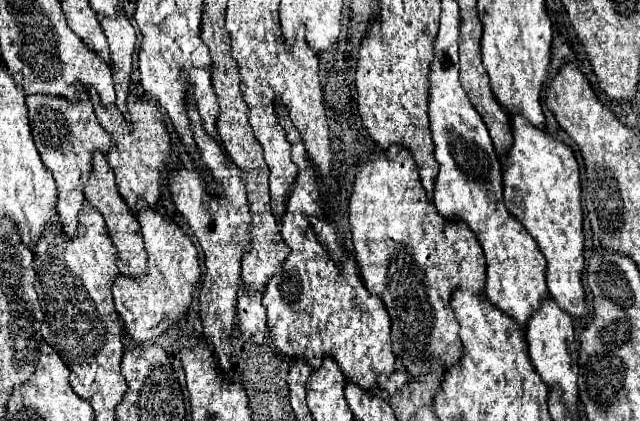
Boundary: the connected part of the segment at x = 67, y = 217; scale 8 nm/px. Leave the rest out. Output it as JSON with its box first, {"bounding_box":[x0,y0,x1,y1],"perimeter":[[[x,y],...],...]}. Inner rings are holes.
{"bounding_box":[26,96,114,240],"perimeter":[[[32,96],[26,98],[28,106],[28,120],[32,128],[32,136],[36,142],[36,148],[40,152],[40,158],[46,166],[46,170],[54,176],[56,188],[58,188],[58,214],[62,222],[64,236],[68,240],[76,238],[78,230],[78,214],[84,208],[84,186],[88,178],[92,176],[92,158],[94,152],[110,154],[114,148],[114,138],[108,134],[96,120],[94,106],[88,96],[80,96],[76,104],[64,98],[44,98],[44,96]]]}

